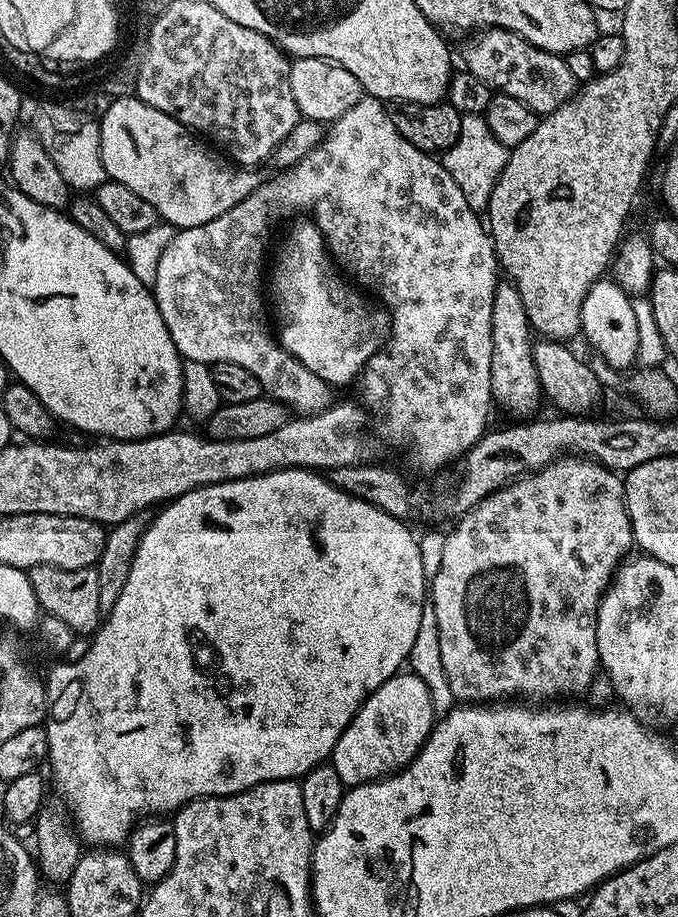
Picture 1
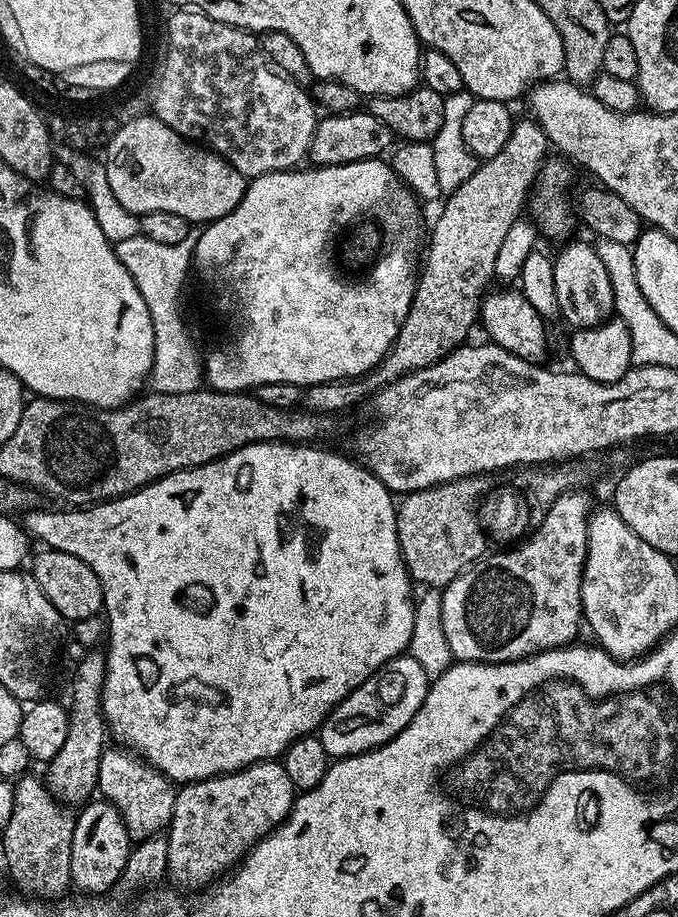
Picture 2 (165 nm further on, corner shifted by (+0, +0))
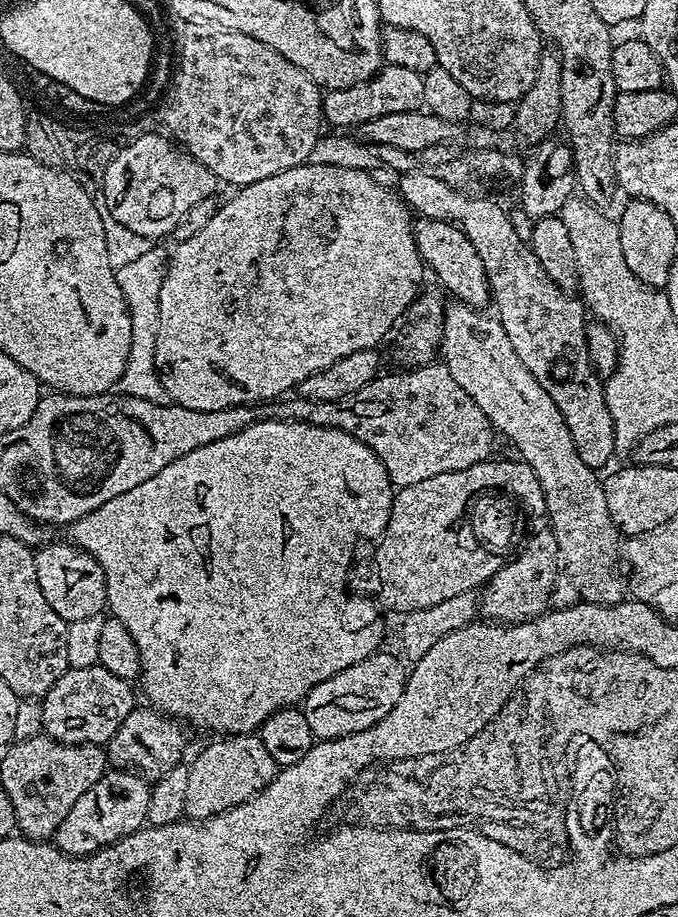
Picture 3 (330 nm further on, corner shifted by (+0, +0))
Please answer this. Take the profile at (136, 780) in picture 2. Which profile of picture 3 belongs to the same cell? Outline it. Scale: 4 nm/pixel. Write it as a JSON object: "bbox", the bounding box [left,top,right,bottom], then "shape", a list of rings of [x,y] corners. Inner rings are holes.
{"bbox":[106,706,188,782],"shape":[[[137,706],[126,714],[126,722],[118,726],[114,738],[109,740],[106,751],[109,761],[117,769],[131,770],[149,781],[155,782],[174,766],[185,759],[184,747],[188,744],[188,736],[184,733],[185,725],[155,706]]]}

